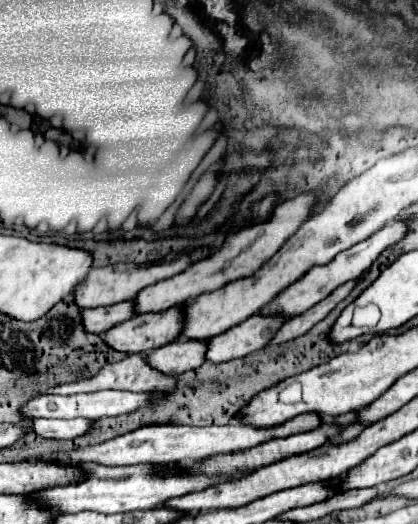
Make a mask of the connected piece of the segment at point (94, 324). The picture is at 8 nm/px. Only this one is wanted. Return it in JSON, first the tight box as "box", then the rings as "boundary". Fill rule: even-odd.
{"box":[85,300,135,334],"boundary":[[[125,300],[121,304],[103,306],[103,308],[89,308],[85,310],[85,330],[93,334],[101,334],[111,330],[113,326],[121,324],[123,320],[131,320],[135,316],[135,302]]]}

